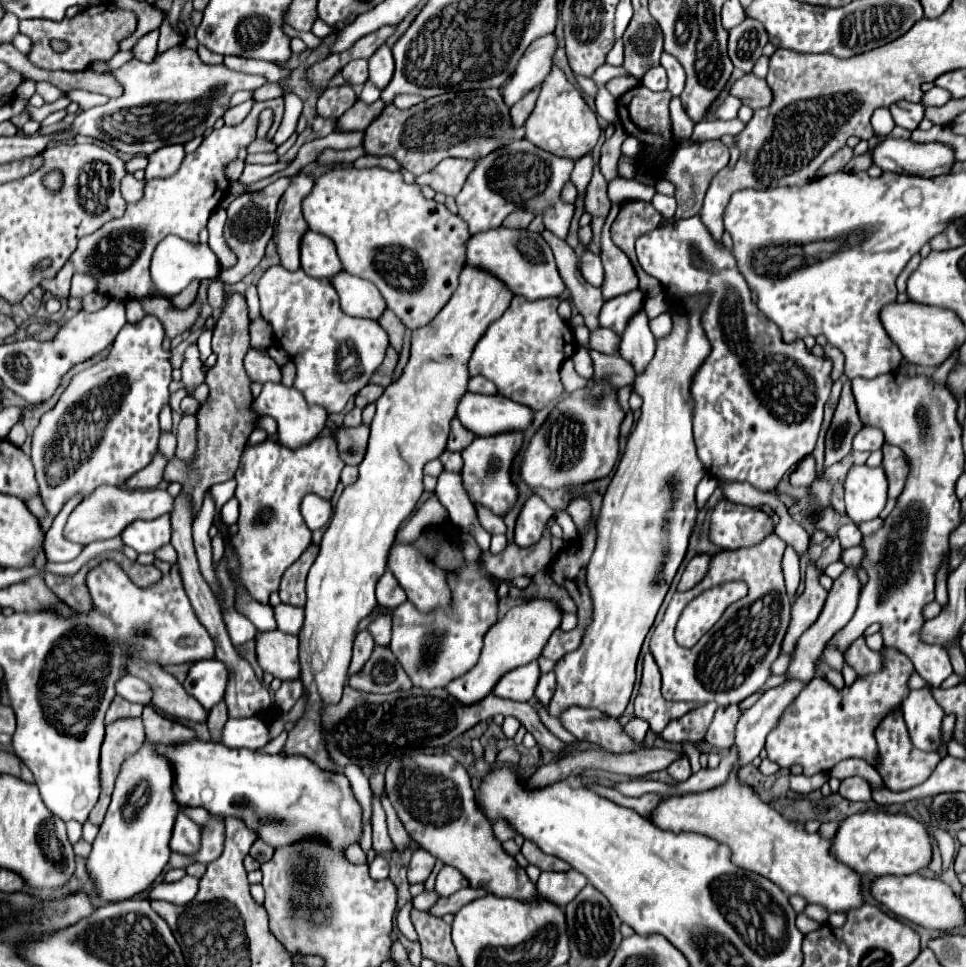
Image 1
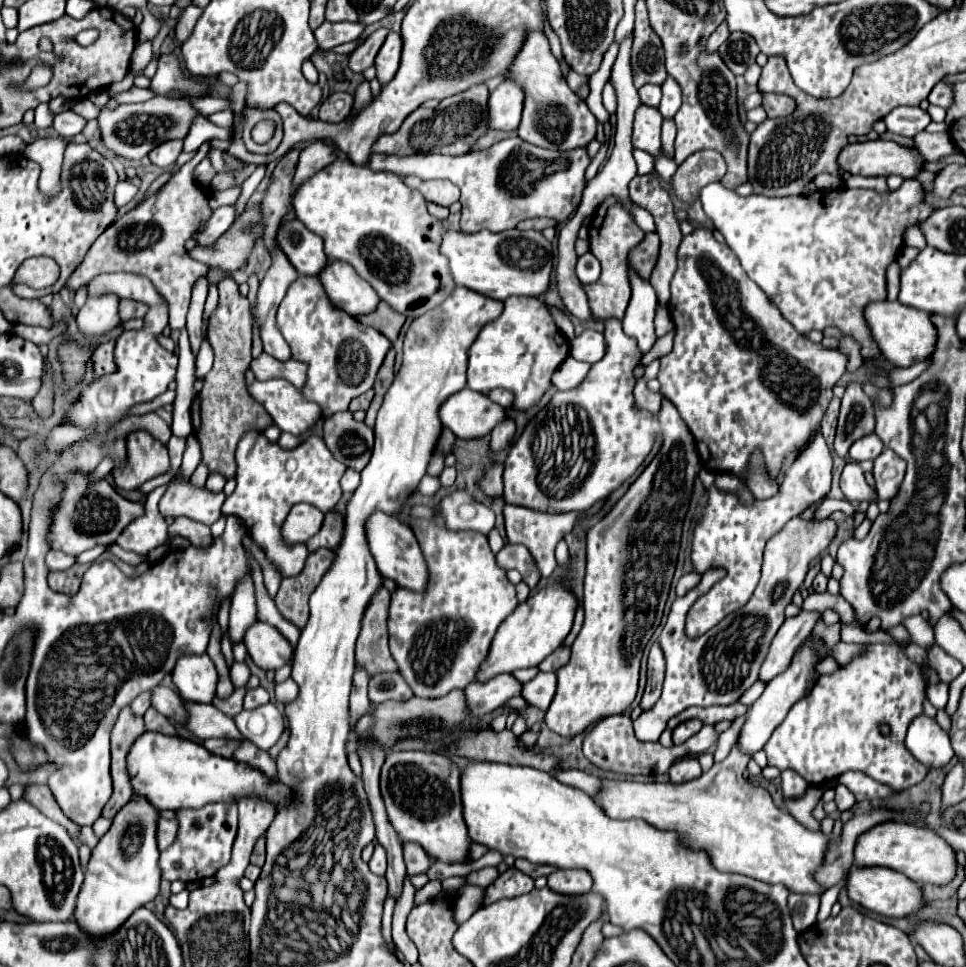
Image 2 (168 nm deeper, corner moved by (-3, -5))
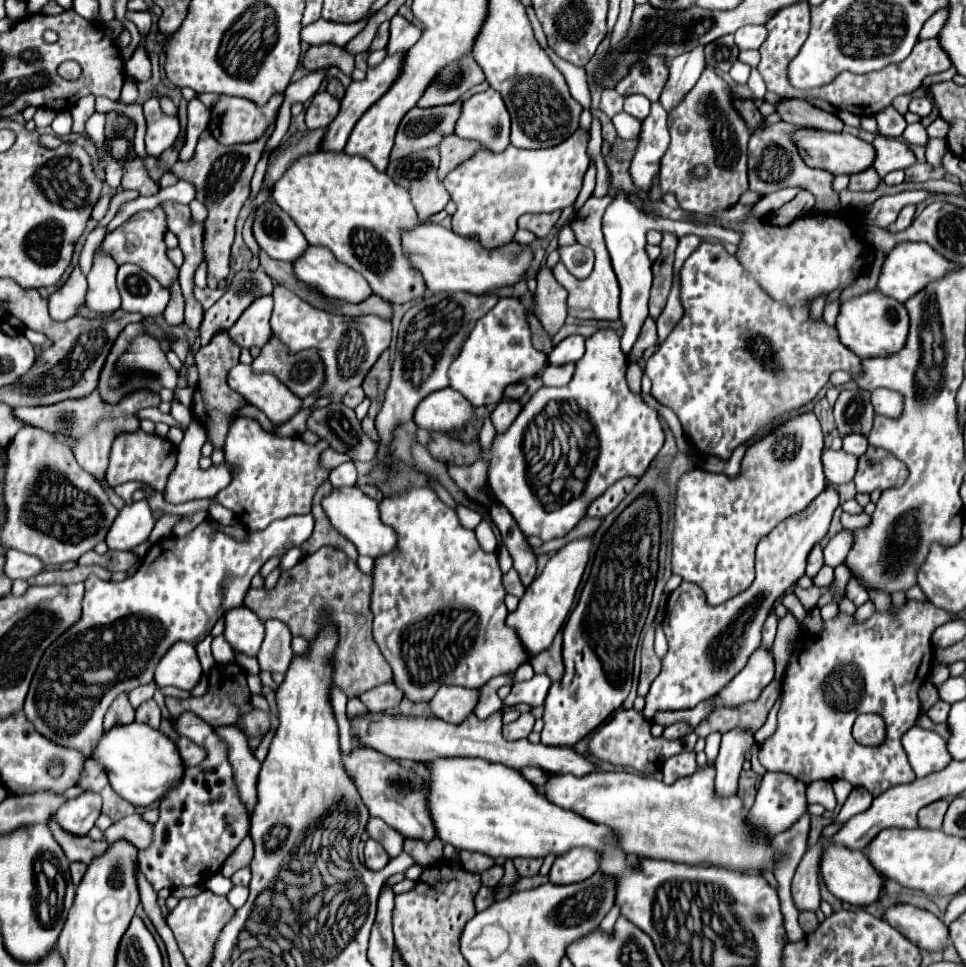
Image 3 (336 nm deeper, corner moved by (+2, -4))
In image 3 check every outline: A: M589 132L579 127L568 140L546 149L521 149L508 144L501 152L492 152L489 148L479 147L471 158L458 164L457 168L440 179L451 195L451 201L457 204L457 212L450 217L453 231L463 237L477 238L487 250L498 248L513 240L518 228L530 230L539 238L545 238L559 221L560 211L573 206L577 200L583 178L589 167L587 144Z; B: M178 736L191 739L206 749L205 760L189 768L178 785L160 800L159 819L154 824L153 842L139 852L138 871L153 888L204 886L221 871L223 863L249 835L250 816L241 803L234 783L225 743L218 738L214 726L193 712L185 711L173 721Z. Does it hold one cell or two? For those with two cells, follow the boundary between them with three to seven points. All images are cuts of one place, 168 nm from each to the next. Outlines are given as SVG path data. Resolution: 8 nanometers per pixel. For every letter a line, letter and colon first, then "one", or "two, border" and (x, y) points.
A: two, border (559, 211), (525, 213), (518, 219), (518, 227)
B: one

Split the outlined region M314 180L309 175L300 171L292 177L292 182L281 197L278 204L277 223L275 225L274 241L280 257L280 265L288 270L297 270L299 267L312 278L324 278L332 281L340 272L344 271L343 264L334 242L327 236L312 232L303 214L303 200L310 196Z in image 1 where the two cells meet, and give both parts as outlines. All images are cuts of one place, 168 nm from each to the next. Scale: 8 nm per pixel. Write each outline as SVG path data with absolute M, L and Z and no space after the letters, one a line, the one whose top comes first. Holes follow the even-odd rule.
M300 171L292 177L292 182L278 204L274 241L280 257L280 265L293 271L301 267L301 240L309 230L303 214L303 200L310 196L314 180Z
M310 229L301 240L300 264L308 276L329 281L344 271L334 242Z

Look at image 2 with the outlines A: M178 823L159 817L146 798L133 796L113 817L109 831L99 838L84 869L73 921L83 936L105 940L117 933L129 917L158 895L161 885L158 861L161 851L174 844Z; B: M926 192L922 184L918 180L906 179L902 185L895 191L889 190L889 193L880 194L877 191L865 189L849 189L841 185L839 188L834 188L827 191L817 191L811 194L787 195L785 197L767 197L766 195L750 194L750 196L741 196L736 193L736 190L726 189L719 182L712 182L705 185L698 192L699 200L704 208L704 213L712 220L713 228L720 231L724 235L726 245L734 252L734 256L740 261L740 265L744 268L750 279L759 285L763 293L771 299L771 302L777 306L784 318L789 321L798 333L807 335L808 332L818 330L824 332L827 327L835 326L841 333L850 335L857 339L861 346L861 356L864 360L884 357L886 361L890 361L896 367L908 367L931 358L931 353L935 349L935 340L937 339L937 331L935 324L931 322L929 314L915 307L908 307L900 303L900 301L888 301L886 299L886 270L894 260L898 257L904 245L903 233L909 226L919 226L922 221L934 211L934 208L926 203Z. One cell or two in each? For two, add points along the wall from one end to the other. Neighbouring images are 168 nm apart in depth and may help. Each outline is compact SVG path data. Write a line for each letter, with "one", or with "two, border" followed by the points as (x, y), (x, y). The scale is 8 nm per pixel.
A: two, border (159, 817), (154, 825), (154, 837), (157, 849), (160, 852)
B: two, border (886, 300), (871, 301), (862, 310), (870, 337), (881, 355)

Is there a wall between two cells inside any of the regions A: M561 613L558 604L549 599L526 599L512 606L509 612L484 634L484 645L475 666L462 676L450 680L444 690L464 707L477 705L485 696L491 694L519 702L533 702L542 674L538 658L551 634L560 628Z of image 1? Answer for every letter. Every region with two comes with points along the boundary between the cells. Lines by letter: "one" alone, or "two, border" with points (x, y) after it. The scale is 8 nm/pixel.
A: two, border (537, 660), (533, 659), (524, 665), (511, 669), (494, 686), (492, 693)

